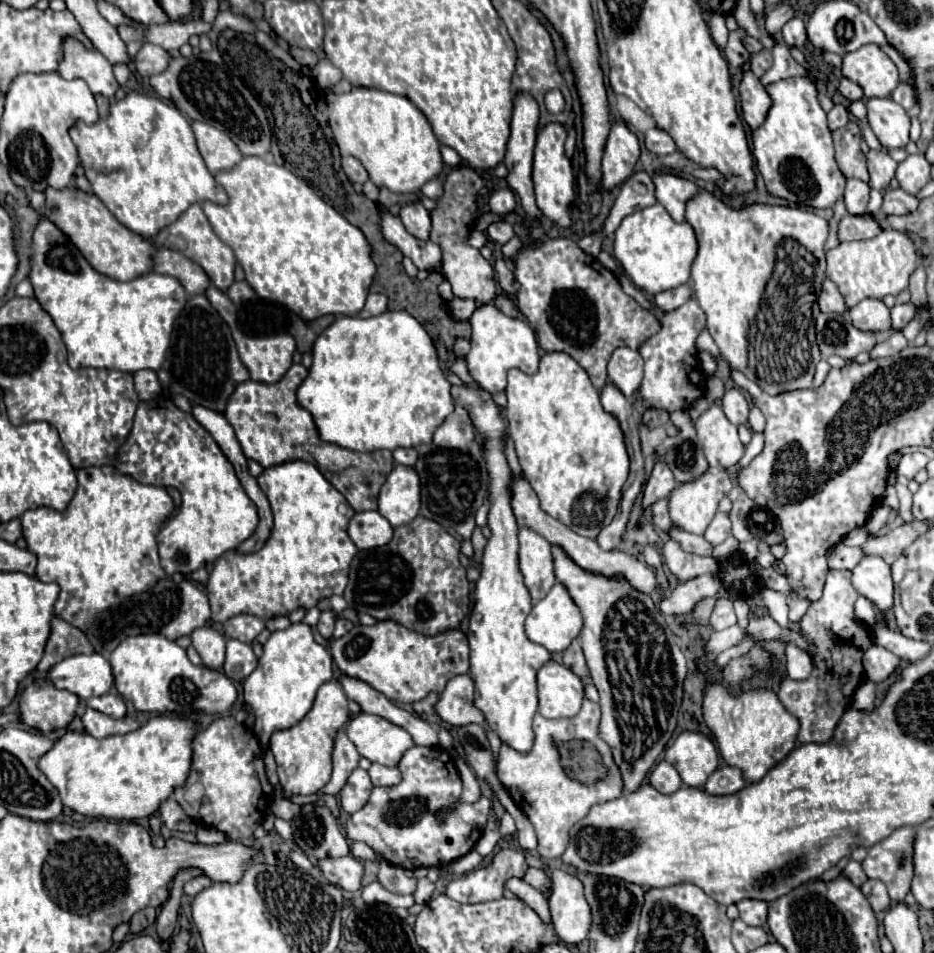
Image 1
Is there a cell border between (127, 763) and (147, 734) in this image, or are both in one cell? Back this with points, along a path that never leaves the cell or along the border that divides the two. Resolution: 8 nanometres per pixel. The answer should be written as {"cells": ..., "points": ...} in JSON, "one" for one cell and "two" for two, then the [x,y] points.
{"cells":"one","points":[[135,748]]}

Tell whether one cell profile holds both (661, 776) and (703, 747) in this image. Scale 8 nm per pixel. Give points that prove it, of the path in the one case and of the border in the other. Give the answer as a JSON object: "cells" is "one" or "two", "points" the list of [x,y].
{"cells":"two","points":[[661,758],[674,766],[674,769],[680,774],[684,785]]}

